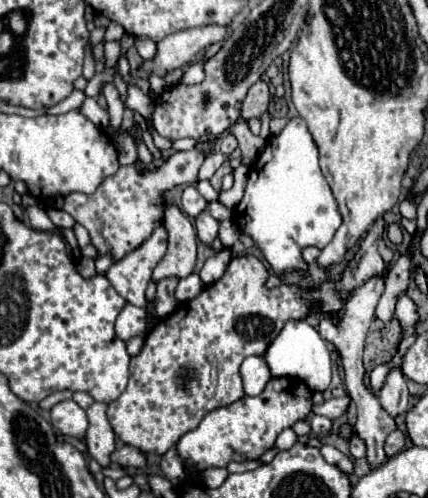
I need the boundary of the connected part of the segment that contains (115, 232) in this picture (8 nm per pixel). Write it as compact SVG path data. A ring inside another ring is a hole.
M187 150L173 152L169 158L163 160L161 168L141 170L137 168L137 164L119 166L119 170L107 176L93 194L67 194L63 210L69 212L75 222L83 224L89 230L91 244L97 248L97 258L111 254L113 262L117 262L135 248L139 248L151 236L151 232L163 224L165 192L181 184L195 184L203 160L205 154L197 150Z

